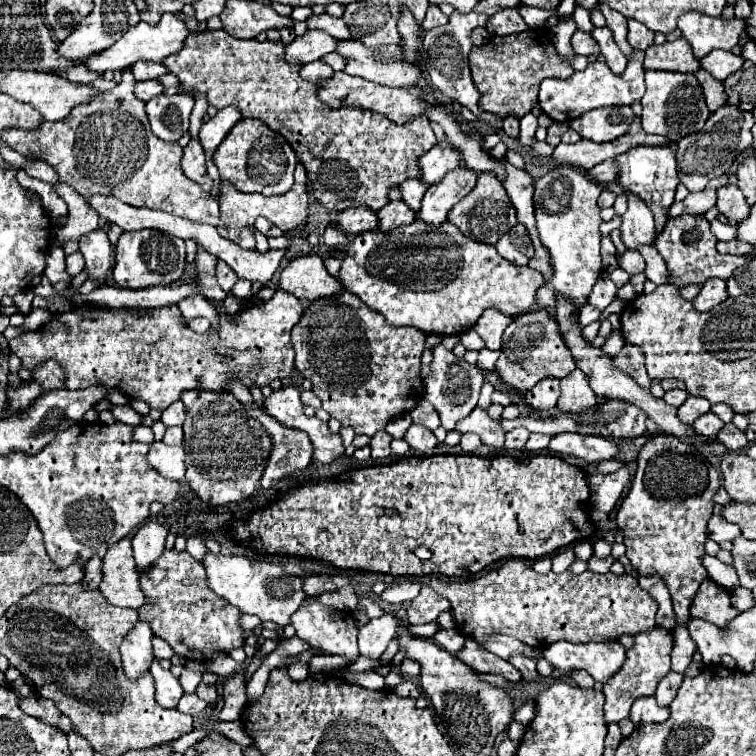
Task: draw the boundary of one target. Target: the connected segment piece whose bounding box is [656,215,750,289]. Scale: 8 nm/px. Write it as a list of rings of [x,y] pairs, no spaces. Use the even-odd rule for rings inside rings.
[[[682,215],[678,219],[668,219],[664,231],[656,239],[656,249],[666,261],[666,267],[670,271],[670,283],[678,289],[696,283],[704,285],[710,277],[728,279],[732,271],[744,263],[750,263],[750,259],[734,257],[734,255],[720,255],[716,251],[718,239],[710,231],[710,223],[704,215]]]

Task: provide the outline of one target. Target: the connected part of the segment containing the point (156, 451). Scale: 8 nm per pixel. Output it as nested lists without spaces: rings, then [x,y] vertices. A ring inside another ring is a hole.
[[[150,443],[148,451],[148,463],[166,479],[182,481],[186,473],[186,463],[184,463],[186,451],[182,445],[170,447],[166,443]]]

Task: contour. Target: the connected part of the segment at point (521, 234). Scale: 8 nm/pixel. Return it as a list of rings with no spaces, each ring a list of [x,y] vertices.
[[[518,223],[514,229],[510,229],[498,243],[498,253],[516,265],[528,265],[528,261],[534,257],[534,245],[530,241],[530,235],[522,223]]]

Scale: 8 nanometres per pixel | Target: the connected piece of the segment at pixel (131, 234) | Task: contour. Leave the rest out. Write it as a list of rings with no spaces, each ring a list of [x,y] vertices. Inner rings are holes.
[[[128,231],[122,233],[116,243],[116,255],[114,255],[114,283],[124,289],[146,289],[154,285],[172,285],[176,283],[186,269],[186,251],[184,241],[166,235],[162,231]]]

